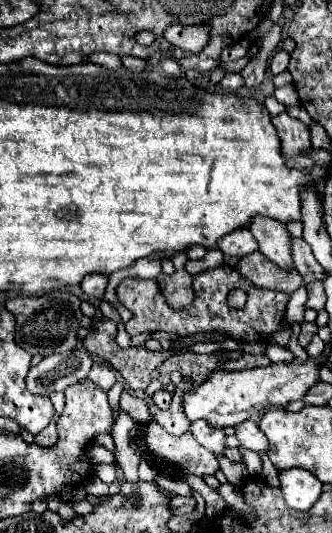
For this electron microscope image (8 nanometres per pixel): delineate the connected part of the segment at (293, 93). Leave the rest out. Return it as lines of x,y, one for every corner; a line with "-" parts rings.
285,86
285,88
275,88
275,98
285,104
285,106
293,106
293,104
299,104
299,96
297,96
297,90
295,86

